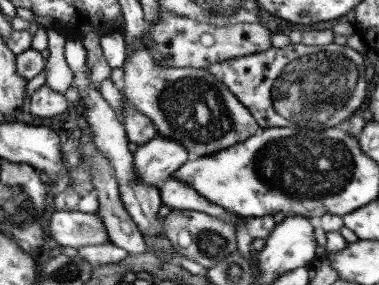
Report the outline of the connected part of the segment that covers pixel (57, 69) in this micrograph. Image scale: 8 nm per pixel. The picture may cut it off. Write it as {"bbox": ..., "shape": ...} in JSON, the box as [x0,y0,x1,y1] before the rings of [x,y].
{"bbox":[45,28,73,95],"shape":[[[54,28],[47,31],[50,55],[45,60],[46,85],[52,87],[54,92],[64,95],[66,90],[73,86],[73,72],[66,62],[65,37]]]}

